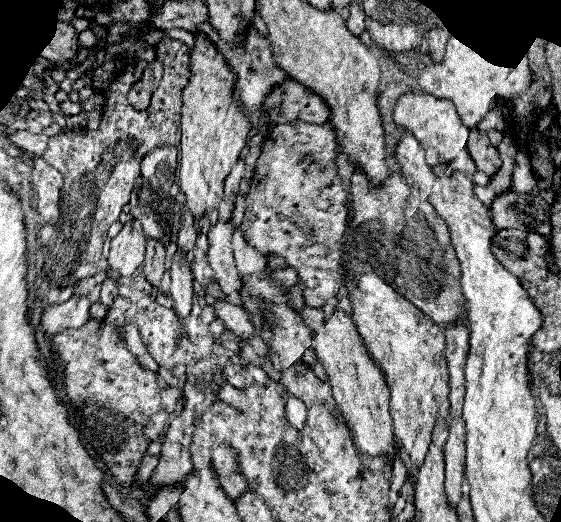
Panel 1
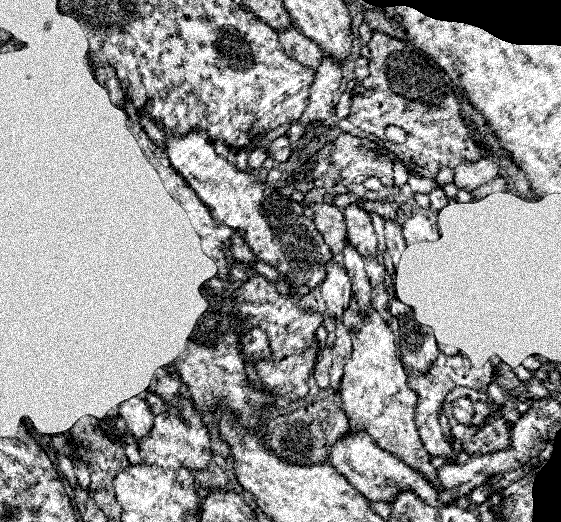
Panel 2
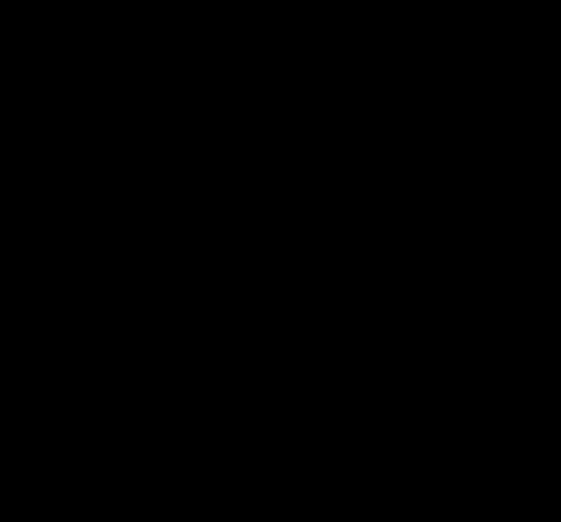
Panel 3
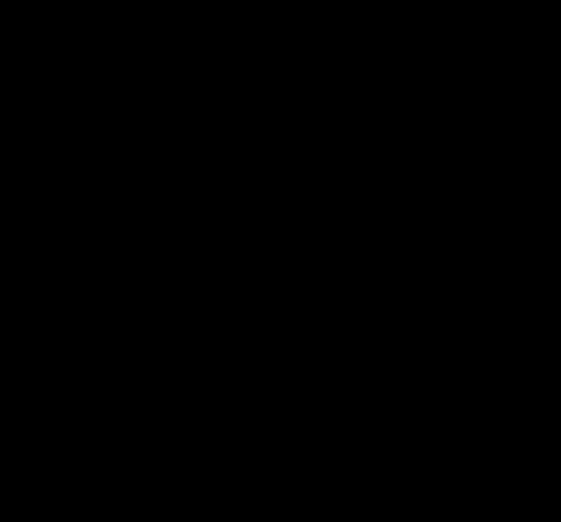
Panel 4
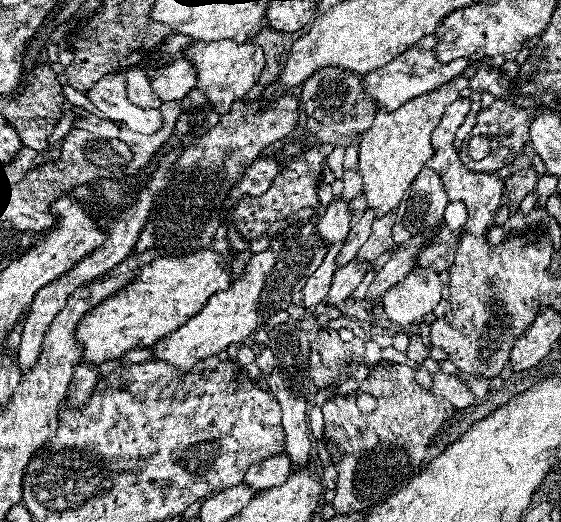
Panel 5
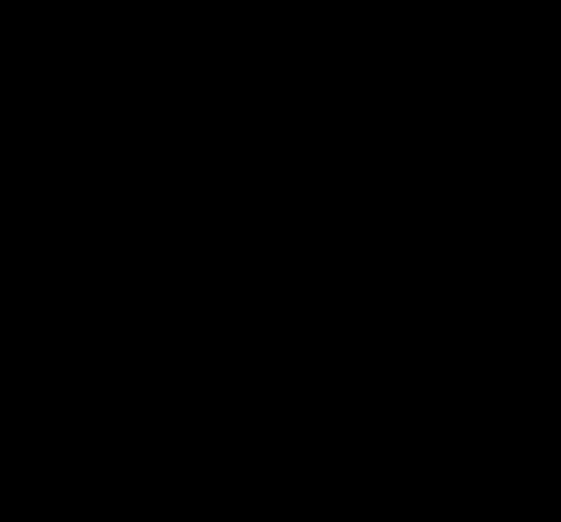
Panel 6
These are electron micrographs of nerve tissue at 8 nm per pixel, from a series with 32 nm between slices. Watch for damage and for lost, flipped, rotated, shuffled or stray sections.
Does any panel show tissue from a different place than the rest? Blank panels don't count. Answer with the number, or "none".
none

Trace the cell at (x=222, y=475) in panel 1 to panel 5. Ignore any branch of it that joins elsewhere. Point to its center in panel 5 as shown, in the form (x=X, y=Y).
(x=270, y=472)

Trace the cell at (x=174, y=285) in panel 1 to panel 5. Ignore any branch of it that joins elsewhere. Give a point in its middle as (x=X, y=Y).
(x=345, y=280)

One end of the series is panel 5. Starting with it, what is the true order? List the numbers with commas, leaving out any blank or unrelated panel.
5, 2, 1

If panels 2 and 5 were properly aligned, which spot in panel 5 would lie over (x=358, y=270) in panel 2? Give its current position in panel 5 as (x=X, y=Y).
(x=349, y=251)

